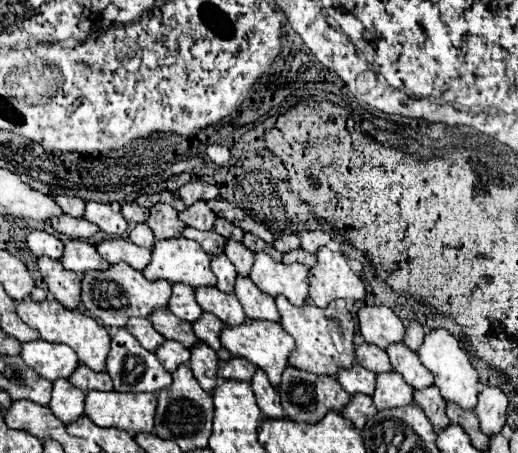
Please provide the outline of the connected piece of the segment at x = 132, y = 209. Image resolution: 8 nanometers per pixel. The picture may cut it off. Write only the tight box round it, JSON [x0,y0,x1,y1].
[122,202,148,224]

